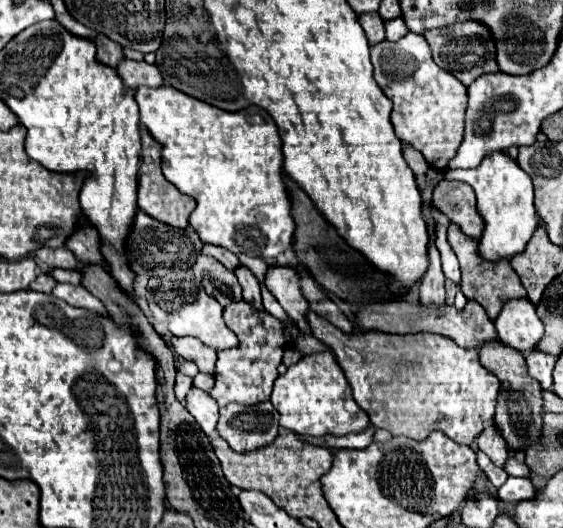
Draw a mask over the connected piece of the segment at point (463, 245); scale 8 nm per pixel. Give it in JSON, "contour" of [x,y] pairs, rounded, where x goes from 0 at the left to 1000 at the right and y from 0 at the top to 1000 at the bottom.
{"contour":[[[798,428],[798,462],[815,492],[815,508],[819,508],[819,553],[826,557],[829,568],[844,568],[851,572],[865,598],[872,606],[879,606],[893,583],[897,572],[915,568],[915,564],[933,564],[933,545],[925,542],[925,530],[918,527],[915,511],[904,504],[904,496],[883,496],[883,504],[876,504],[876,496],[861,496],[851,481],[847,481],[847,455],[826,451],[826,443],[819,443],[819,436],[812,436],[812,428]]]}

